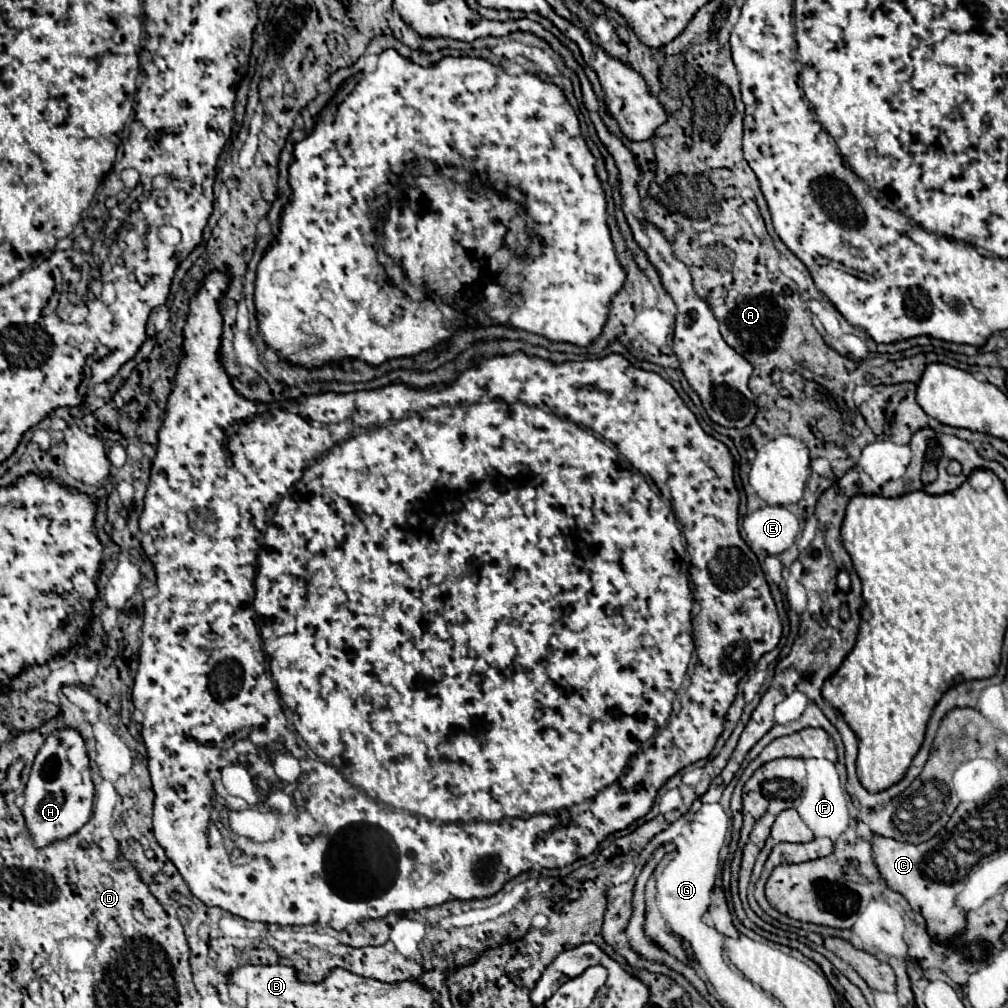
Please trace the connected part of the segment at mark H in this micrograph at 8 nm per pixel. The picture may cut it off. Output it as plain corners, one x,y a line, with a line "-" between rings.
58,729
46,737
36,755
24,797
26,801
22,813
34,847
46,847
54,841
64,841
88,823
92,817
94,785
90,777
90,759
84,749
84,739
78,731

